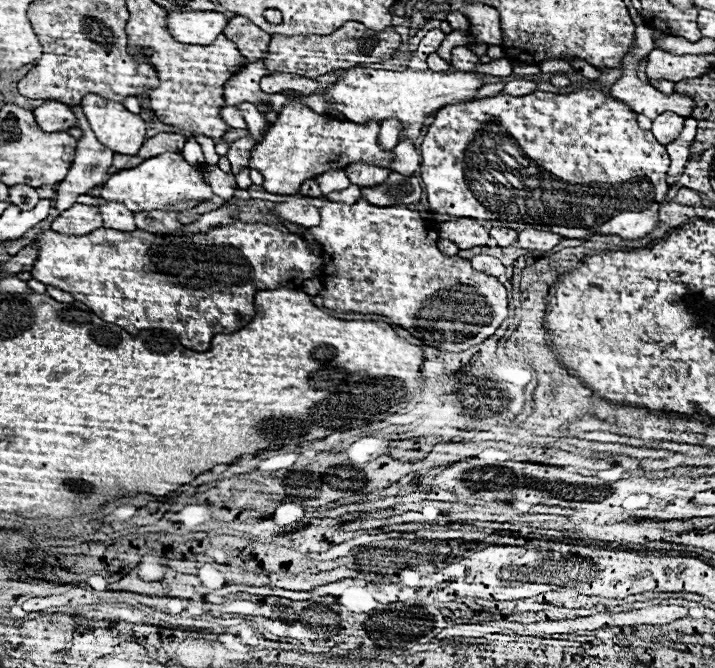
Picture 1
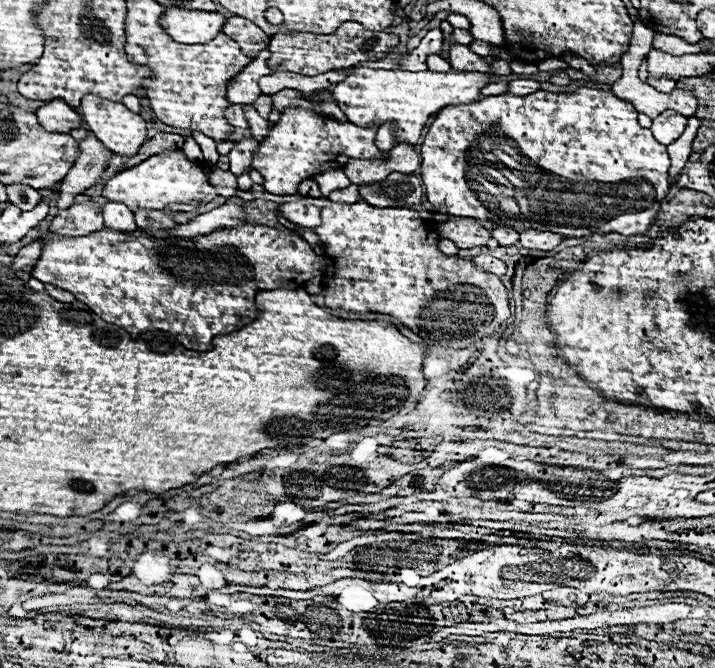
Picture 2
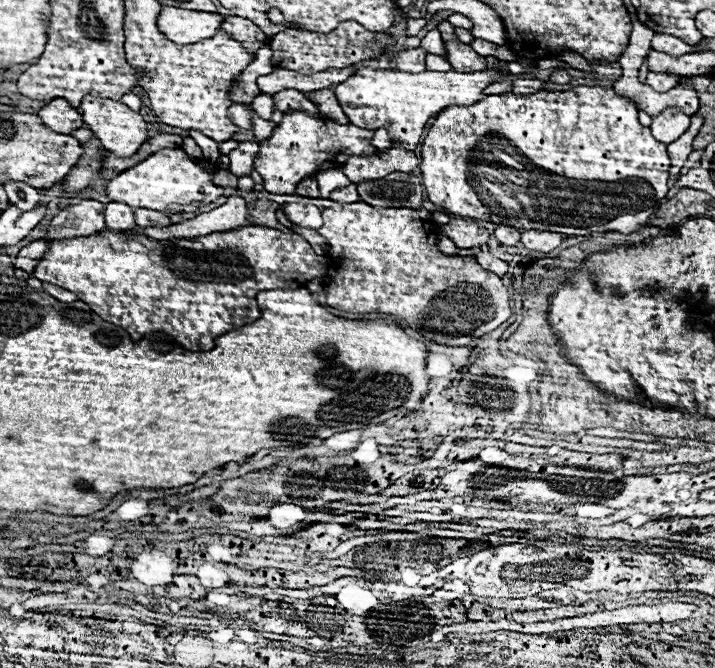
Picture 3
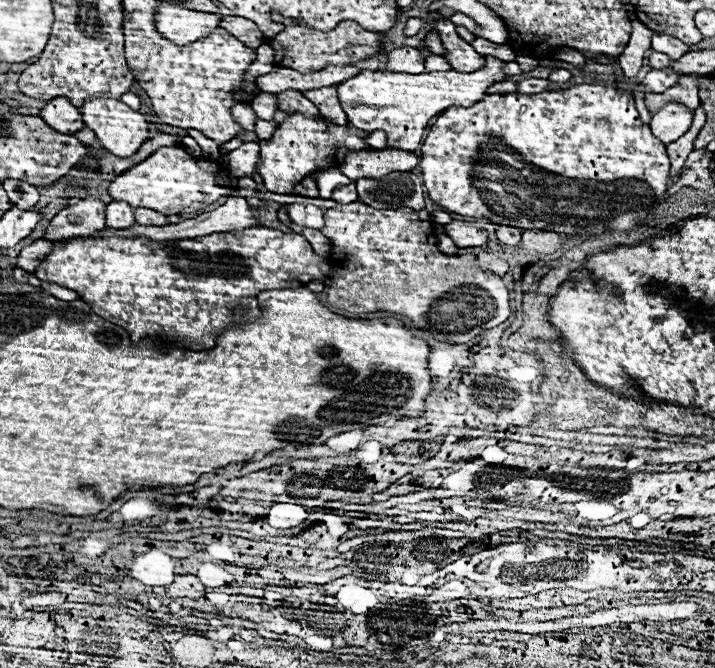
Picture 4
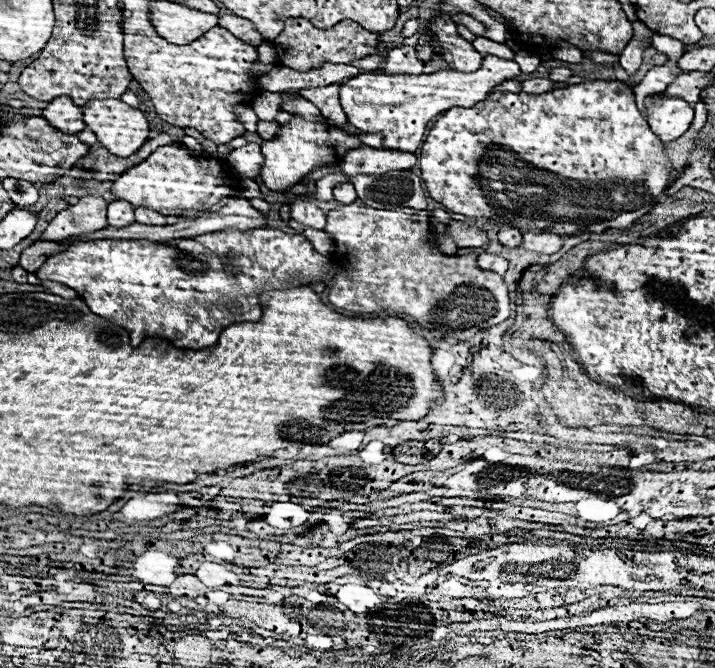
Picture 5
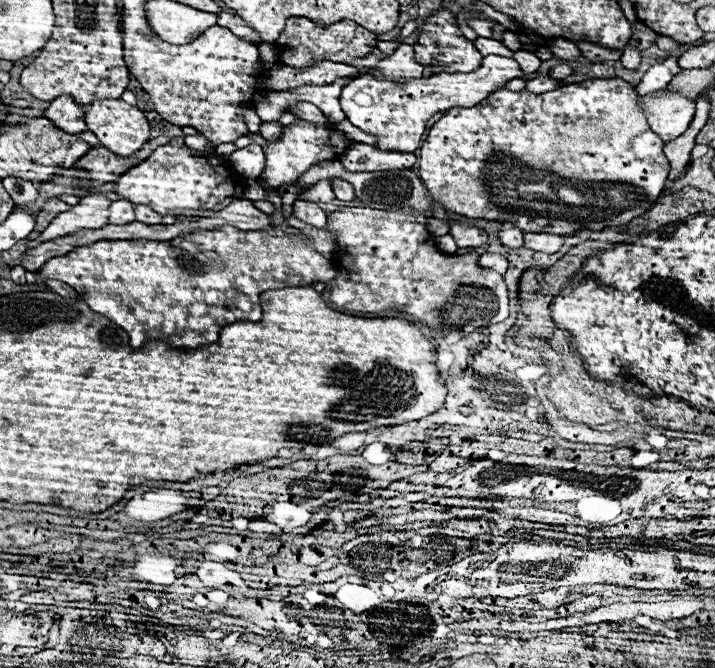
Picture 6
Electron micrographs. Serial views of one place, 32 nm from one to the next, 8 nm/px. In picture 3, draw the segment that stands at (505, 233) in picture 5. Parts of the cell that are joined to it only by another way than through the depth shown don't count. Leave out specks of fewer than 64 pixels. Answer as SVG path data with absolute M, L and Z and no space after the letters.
M498 226L494 230L494 236L502 246L516 246L520 242L520 232L512 226Z

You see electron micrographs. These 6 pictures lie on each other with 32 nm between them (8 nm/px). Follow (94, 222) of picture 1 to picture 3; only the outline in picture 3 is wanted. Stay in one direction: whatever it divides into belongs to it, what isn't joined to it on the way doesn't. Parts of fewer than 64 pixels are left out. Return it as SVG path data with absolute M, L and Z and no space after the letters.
M82 200L76 206L68 206L60 210L50 226L48 240L58 238L74 238L74 236L90 236L106 228L104 224L104 204L98 200Z

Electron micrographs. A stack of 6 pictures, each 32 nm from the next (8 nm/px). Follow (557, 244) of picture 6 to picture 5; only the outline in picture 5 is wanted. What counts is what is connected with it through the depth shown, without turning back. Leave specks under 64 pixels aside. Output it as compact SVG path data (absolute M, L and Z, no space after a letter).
M526 232L522 248L532 250L532 252L542 252L542 254L554 254L562 248L562 236L550 234L550 232Z

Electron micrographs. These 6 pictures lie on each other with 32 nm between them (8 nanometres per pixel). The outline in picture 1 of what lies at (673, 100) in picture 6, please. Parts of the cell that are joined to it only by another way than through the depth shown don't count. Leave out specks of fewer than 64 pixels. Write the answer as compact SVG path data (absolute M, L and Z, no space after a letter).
M662 112L658 118L654 118L650 130L660 144L668 144L680 136L684 122L686 122L686 118L674 114L674 112Z

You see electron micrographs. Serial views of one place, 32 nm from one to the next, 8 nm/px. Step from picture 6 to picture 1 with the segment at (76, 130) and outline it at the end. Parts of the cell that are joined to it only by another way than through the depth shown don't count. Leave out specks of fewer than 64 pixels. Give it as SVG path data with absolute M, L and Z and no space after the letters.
M56 100L36 108L34 116L44 132L66 132L66 130L78 126L72 108L62 102L56 102Z

